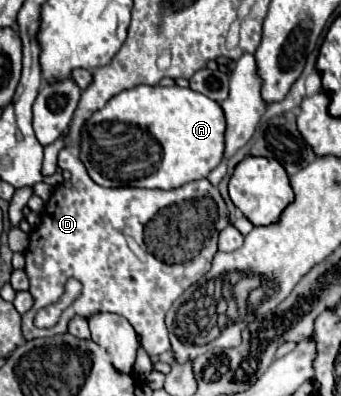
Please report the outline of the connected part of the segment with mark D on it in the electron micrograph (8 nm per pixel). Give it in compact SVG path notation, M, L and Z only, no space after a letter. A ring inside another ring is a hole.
M62 148L58 154L58 166L70 170L72 178L54 190L46 208L42 212L42 222L36 228L36 244L28 246L28 264L26 274L30 278L30 292L34 296L34 308L22 316L22 334L24 338L40 338L64 334L68 320L74 314L88 318L94 312L116 312L124 316L134 330L142 336L142 346L150 356L158 356L170 350L168 344L160 344L158 326L164 326L164 314L172 302L192 284L196 284L212 266L216 254L218 234L228 226L228 208L218 188L212 186L206 178L188 182L172 190L146 190L146 188L104 188L88 176L84 164L80 162L80 148ZM68 278L82 282L82 294L70 308L66 308L60 320L52 328L38 328L32 322L34 312L56 302Z

